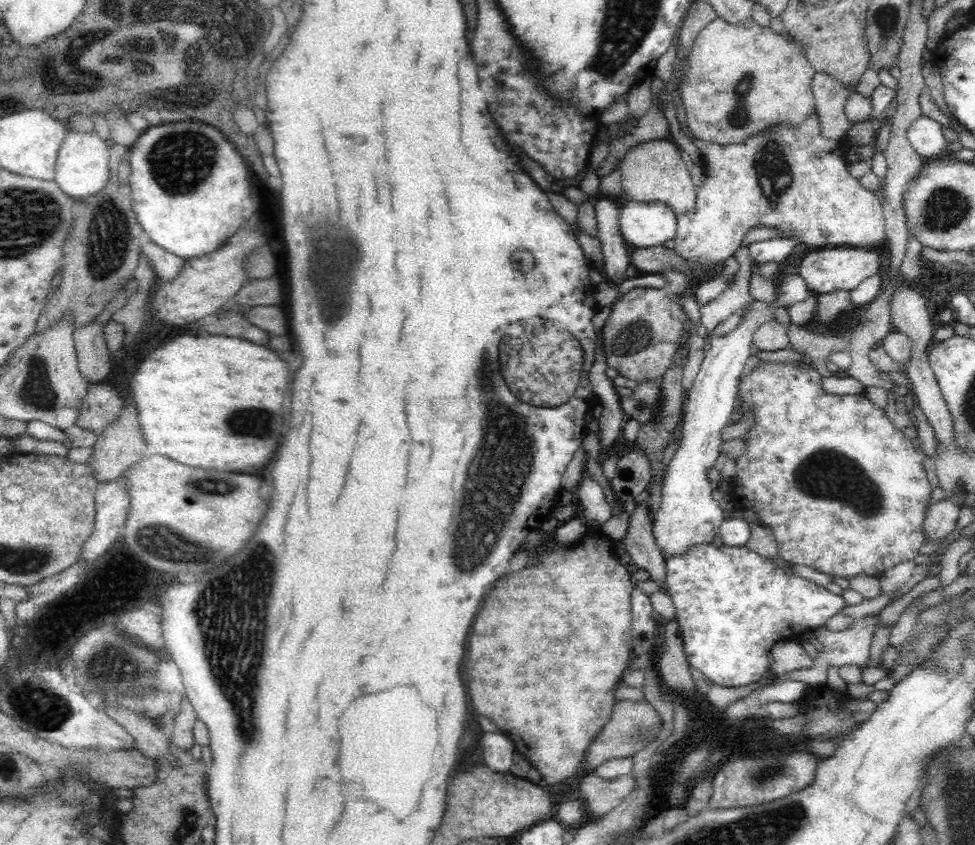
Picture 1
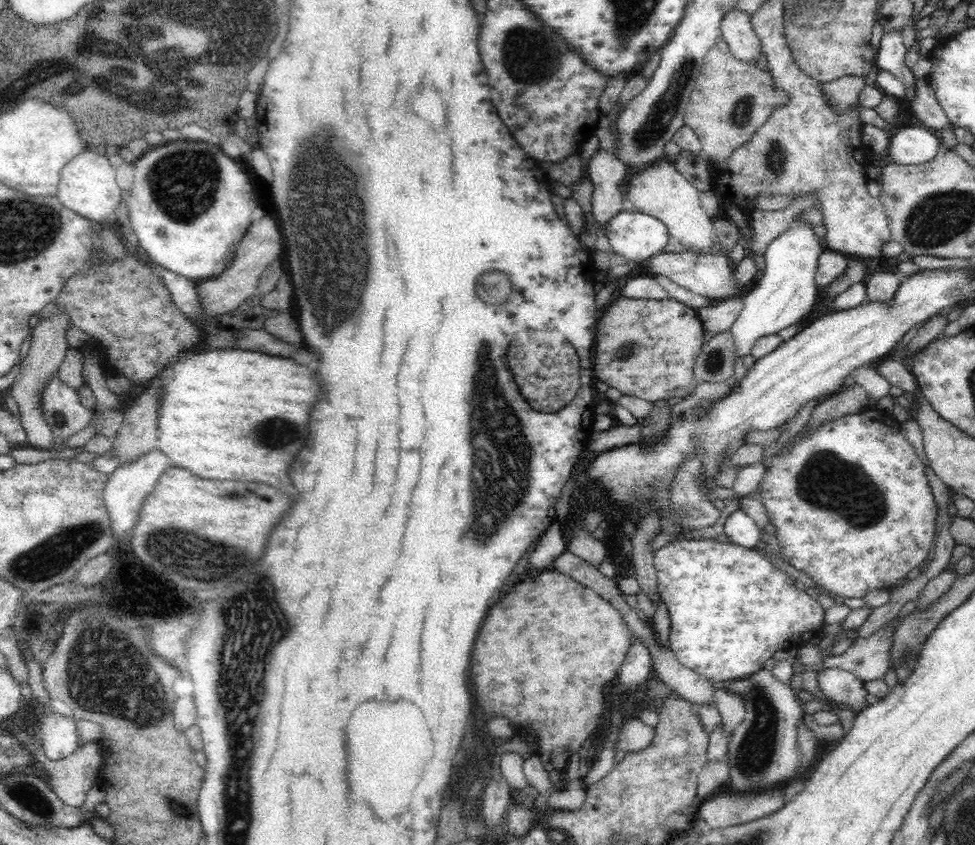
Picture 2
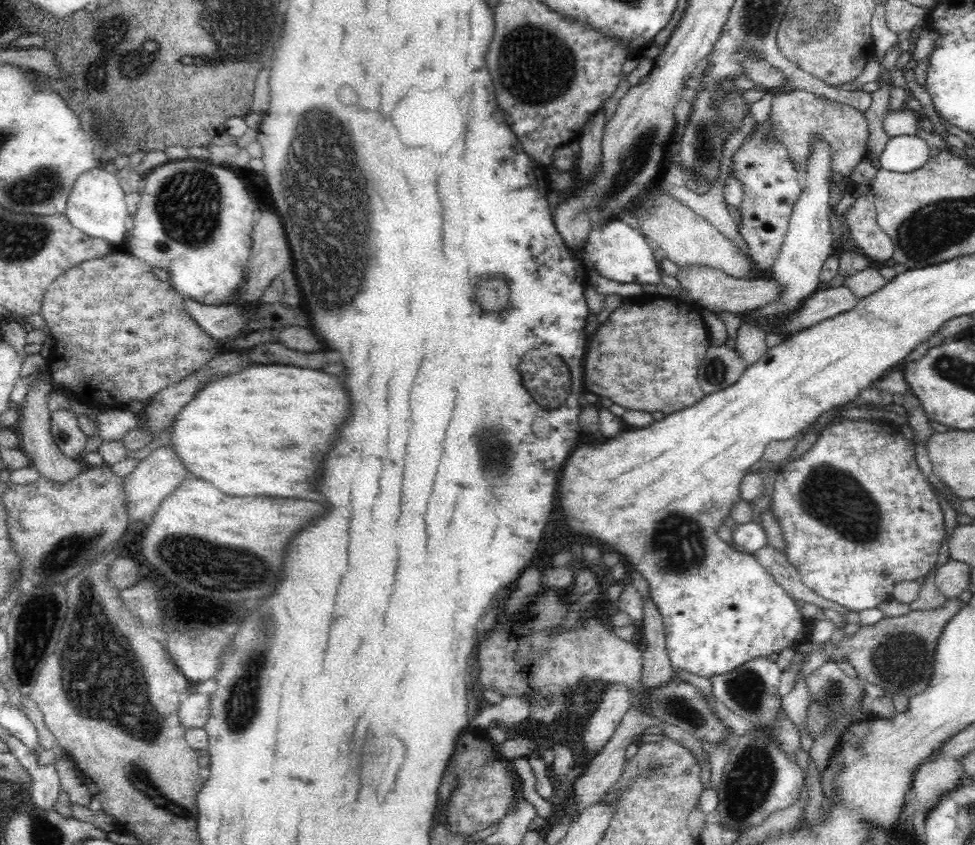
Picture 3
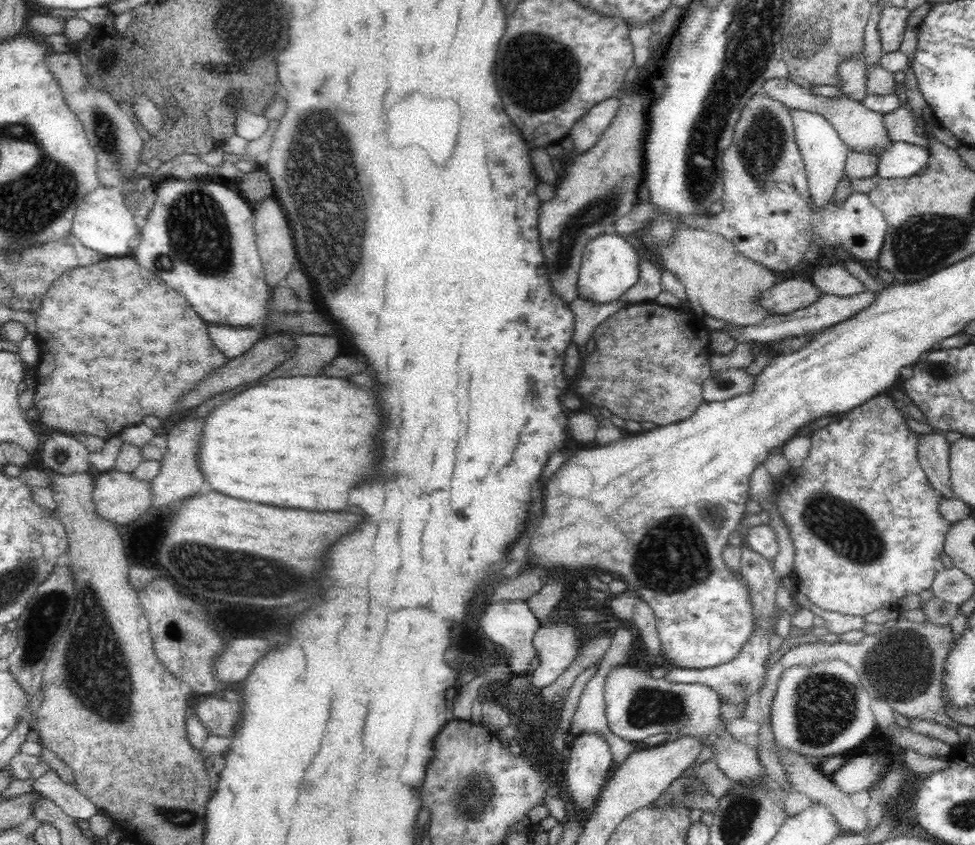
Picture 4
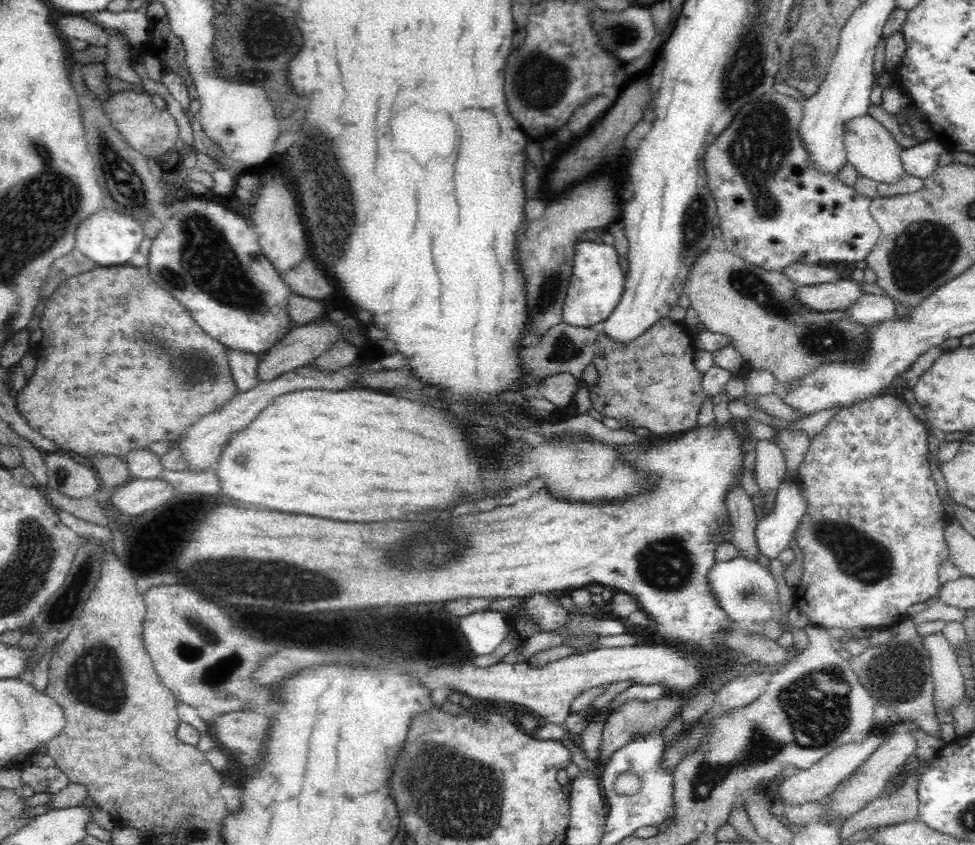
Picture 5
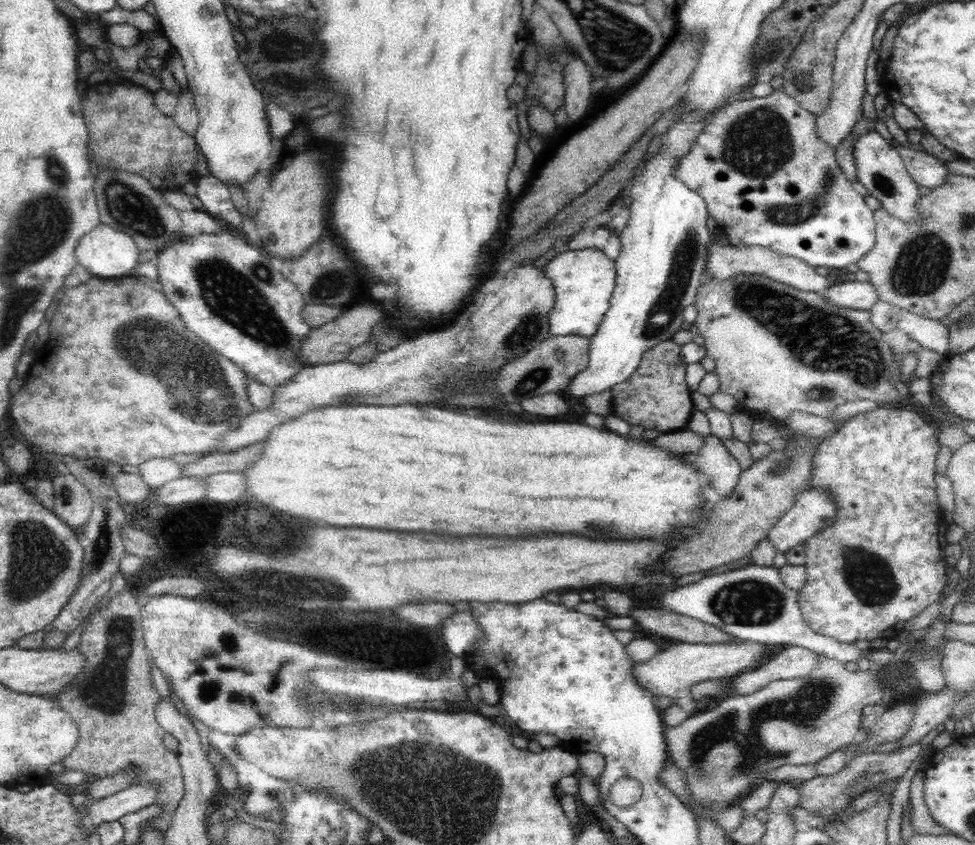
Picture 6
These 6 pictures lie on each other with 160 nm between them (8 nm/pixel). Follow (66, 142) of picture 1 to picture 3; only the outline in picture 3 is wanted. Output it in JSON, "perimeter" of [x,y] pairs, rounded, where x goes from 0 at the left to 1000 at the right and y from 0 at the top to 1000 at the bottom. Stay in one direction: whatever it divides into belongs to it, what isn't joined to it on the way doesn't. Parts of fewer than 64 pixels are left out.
{"perimeter":[[[112,196],[107,201],[95,198],[94,201],[79,207],[74,230],[70,232],[68,251],[72,263],[91,282],[106,283],[116,296],[126,295],[132,276],[129,272],[129,258],[133,256],[127,232],[119,205]]]}

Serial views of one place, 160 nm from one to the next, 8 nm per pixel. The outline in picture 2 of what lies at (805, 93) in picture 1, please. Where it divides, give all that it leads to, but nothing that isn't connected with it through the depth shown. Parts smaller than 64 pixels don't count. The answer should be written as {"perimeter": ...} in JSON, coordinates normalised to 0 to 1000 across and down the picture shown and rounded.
{"perimeter":[[[738,41],[724,63],[721,79],[710,108],[702,141],[716,162],[728,194],[744,196],[744,187],[761,173],[788,142],[792,130],[808,122],[808,112],[802,104],[794,102],[788,83],[763,76],[762,71],[747,60],[747,51]]]}

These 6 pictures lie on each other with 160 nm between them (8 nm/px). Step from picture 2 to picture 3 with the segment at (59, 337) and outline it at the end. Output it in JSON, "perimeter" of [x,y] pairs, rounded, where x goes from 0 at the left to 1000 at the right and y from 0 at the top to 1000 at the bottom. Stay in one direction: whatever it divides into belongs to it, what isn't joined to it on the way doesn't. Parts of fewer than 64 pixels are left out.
{"perimeter":[[[45,433],[39,443],[41,443],[41,454],[35,457],[33,464],[27,469],[27,476],[23,480],[23,497],[19,497],[16,505],[18,511],[23,511],[23,528],[21,531],[27,535],[26,538],[32,544],[32,549],[35,549],[34,553],[41,560],[42,566],[48,566],[55,568],[57,572],[66,573],[68,568],[81,562],[84,553],[82,553],[80,547],[62,536],[61,528],[57,528],[56,520],[53,518],[51,509],[52,490],[49,489],[49,480],[47,480],[49,466],[54,463],[51,459],[51,454],[53,454],[52,440],[47,438],[47,433]]]}

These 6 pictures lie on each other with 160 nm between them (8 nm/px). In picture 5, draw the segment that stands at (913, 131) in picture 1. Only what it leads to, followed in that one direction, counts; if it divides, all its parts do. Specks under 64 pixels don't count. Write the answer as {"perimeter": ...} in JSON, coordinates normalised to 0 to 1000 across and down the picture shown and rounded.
{"perimeter":[[[959,164],[933,175],[925,175],[923,185],[928,206],[951,212],[963,195],[962,187],[968,178],[968,173]]]}

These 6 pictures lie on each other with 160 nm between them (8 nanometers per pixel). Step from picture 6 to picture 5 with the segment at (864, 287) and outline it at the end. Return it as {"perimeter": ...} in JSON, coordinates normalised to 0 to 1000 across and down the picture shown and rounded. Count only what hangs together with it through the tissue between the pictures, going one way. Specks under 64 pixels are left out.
{"perimeter":[[[862,331],[837,338],[817,341],[815,350],[835,368],[866,368],[874,364],[888,348],[886,335]]]}

